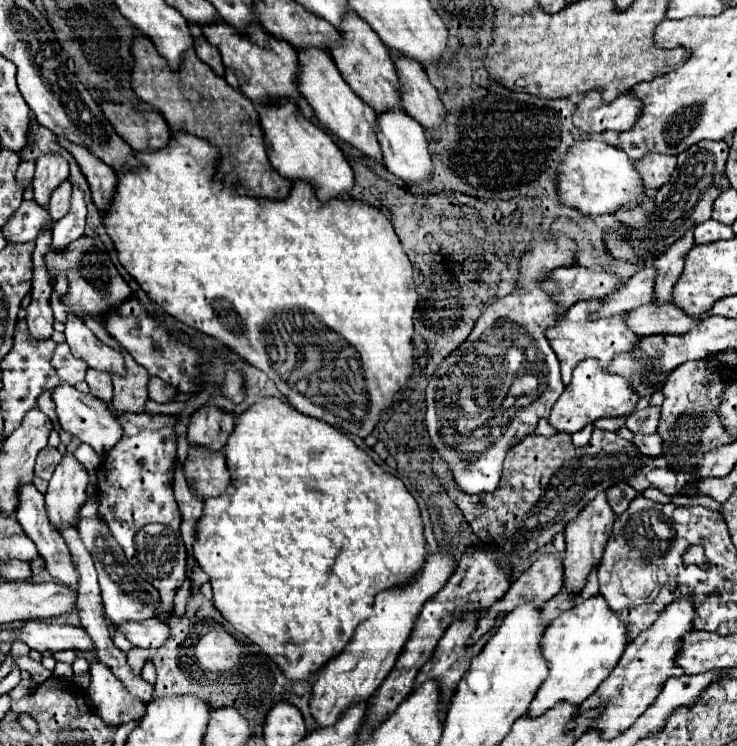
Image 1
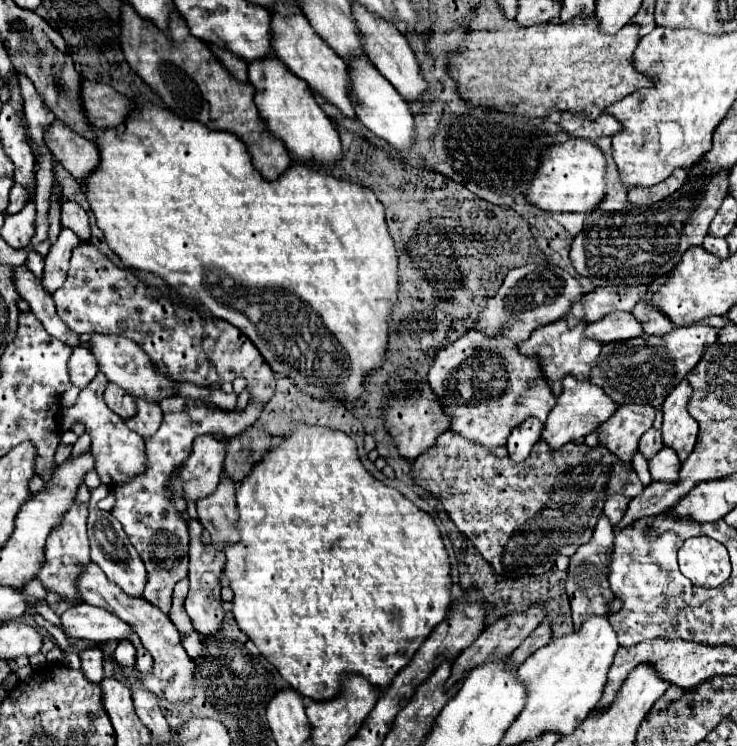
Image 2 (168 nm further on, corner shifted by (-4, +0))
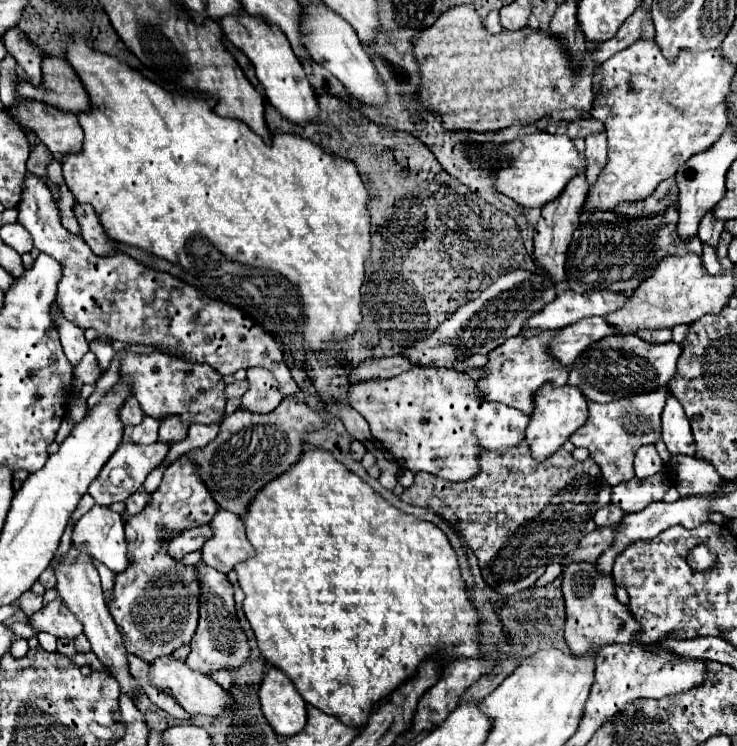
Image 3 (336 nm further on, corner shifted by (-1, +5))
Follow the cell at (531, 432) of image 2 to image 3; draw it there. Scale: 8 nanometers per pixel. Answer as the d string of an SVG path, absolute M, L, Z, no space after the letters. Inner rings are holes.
M420 367L390 379L352 385L352 407L370 423L372 437L382 441L402 469L428 471L450 481L464 481L478 471L478 447L506 453L524 441L530 415L476 395L476 381L454 369Z

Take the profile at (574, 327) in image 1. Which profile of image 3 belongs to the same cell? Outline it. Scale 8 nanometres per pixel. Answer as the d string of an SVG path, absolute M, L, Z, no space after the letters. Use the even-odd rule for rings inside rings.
M542 331L540 335L518 335L490 351L486 369L490 375L486 379L478 379L478 393L486 401L498 401L506 403L510 407L520 409L522 413L532 413L534 411L534 393L540 385L544 383L556 383L564 385L568 381L570 367L562 365L556 357L550 355L548 347L552 343L552 331Z

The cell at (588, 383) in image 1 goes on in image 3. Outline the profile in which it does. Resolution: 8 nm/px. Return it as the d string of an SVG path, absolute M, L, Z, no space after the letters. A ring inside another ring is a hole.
M542 385L536 391L534 399L536 399L536 409L534 409L530 425L526 429L526 441L530 445L532 457L536 461L544 461L558 447L562 447L576 429L580 429L586 423L588 399L584 397L584 393L580 393L580 389L576 389L572 385Z

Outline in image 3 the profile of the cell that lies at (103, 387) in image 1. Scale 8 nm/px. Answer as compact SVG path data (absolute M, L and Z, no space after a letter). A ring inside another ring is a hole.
M134 395L126 397L126 401L122 403L122 407L118 409L118 417L124 425L138 425L144 417L144 411L140 409L140 403L136 401Z

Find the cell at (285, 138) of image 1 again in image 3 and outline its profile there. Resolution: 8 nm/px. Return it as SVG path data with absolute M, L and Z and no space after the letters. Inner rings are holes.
M244 11L236 17L224 17L222 29L226 37L252 61L256 77L264 87L266 99L280 113L280 117L294 125L304 125L318 119L318 97L306 79L302 63L292 53L292 47L288 45L288 39L284 39L284 33L280 33L280 29L276 29L274 25L266 25L258 17L252 17Z

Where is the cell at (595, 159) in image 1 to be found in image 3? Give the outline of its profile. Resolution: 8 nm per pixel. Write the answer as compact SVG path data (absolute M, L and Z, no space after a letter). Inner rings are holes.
M552 133L528 135L524 139L510 141L502 147L500 171L496 173L496 189L524 207L542 209L544 205L560 197L560 193L564 191L564 187L572 177L586 173L586 169L588 169L588 161L576 149L570 137L552 135Z

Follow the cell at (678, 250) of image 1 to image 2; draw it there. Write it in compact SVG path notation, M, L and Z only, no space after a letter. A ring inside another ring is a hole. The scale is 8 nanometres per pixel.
M667 276L657 278L657 280L655 280L655 282L649 286L649 292L647 292L647 296L643 298L643 302L639 302L639 304L633 308L633 316L637 318L637 322L641 322L643 332L645 332L647 336L671 334L671 330L673 330L673 326L671 326L669 318L667 318L665 314L661 314L659 310L655 310L653 306L649 306L649 304L647 304L647 302L651 300L653 292L657 290L657 286L661 286L661 282L663 282L665 278L667 278Z

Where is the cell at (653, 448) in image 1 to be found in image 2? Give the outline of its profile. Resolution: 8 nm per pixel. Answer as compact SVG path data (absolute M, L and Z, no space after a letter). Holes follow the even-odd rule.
M663 448L655 458L649 462L649 470L653 480L657 482L679 482L679 470L681 470L681 460L671 448Z

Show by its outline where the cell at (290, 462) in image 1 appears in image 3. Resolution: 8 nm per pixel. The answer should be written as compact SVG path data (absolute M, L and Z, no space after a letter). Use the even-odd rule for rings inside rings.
M306 445L296 465L292 465L292 469L288 469L284 475L276 477L276 481L264 485L260 493L256 493L252 505L248 505L244 513L244 527L246 527L246 537L252 543L256 555L250 557L248 561L242 561L234 569L238 575L238 585L246 595L242 603L242 611L254 631L262 655L268 659L268 663L272 663L276 669L284 671L290 677L290 681L296 685L296 689L300 691L302 699L308 705L314 705L324 713L340 717L340 721L346 725L360 727L368 721L374 703L378 703L382 697L390 695L392 689L398 689L404 681L408 681L426 657L434 653L440 653L448 659L478 657L478 633L476 633L478 615L470 599L466 597L466 587L460 577L456 553L448 543L446 535L434 523L422 521L414 515L406 515L392 503L388 503L368 483L364 483L356 473L352 473L342 461L338 461L332 451Z

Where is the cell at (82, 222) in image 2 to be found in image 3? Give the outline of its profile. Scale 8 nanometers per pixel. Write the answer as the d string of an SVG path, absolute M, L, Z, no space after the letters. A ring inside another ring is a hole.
M74 205L74 215L80 223L80 235L86 241L86 245L96 253L96 255L108 255L114 249L114 243L110 243L108 235L104 233L94 209L90 205Z

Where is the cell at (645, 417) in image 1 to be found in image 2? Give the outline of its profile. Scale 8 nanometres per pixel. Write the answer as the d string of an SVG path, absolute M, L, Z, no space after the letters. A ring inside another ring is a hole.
M655 428L647 430L647 434L643 434L643 438L641 438L641 442L639 442L639 452L645 456L645 460L649 460L651 456L655 456L661 448L663 448L661 432L655 430Z

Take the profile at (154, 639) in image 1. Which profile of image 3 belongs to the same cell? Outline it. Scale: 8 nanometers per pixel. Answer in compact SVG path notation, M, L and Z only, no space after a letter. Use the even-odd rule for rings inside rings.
M54 599L52 603L44 605L36 615L32 615L30 625L36 631L46 631L54 637L66 639L76 639L82 633L82 623L60 599Z

